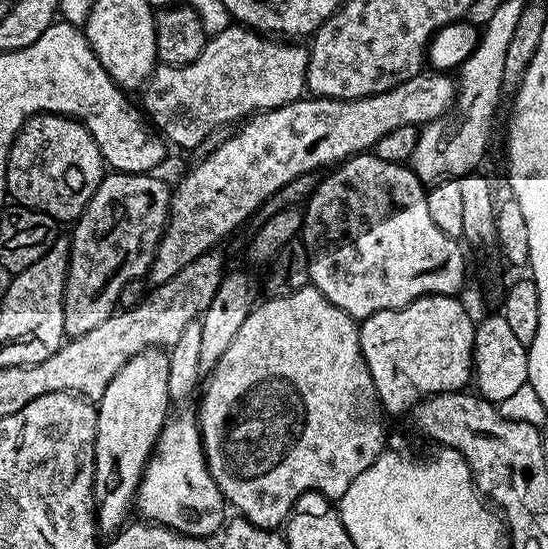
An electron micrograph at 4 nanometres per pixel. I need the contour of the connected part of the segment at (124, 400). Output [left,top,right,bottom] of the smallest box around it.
[93,349,170,532]

